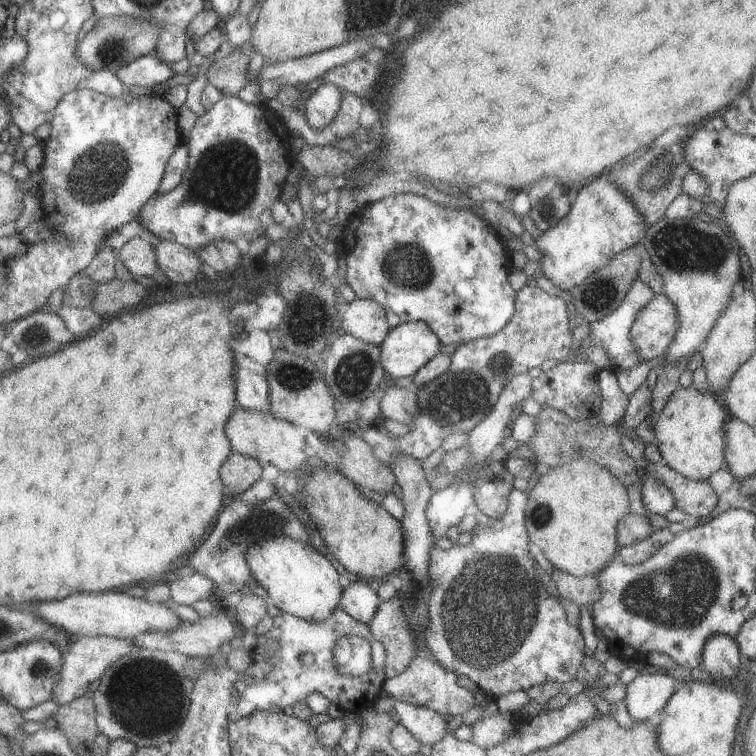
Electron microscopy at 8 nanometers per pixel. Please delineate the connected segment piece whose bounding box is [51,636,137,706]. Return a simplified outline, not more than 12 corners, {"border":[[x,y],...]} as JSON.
{"border":[[71,637],[52,699],[85,696],[116,660],[137,650],[130,640]]}

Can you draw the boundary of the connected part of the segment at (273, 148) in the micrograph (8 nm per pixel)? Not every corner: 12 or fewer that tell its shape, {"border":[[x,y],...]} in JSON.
{"border":[[225,95],[182,181],[138,221],[194,251],[269,227],[294,161],[267,106]]}

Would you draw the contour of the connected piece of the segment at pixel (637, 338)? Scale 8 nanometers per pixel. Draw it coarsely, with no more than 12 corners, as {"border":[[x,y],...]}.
{"border":[[659,293],[638,312],[630,342],[643,361],[674,342],[676,308]]}

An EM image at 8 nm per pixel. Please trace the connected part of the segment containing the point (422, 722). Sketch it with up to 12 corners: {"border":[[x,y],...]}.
{"border":[[397,702],[392,714],[421,744],[448,734],[430,708]]}

